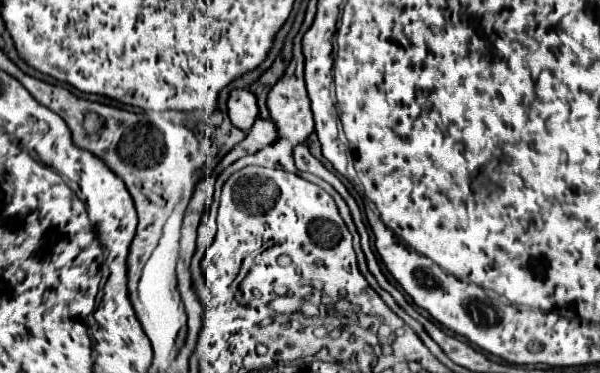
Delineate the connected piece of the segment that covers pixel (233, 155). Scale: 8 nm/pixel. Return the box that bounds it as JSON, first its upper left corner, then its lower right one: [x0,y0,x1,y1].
[219,117,278,168]

